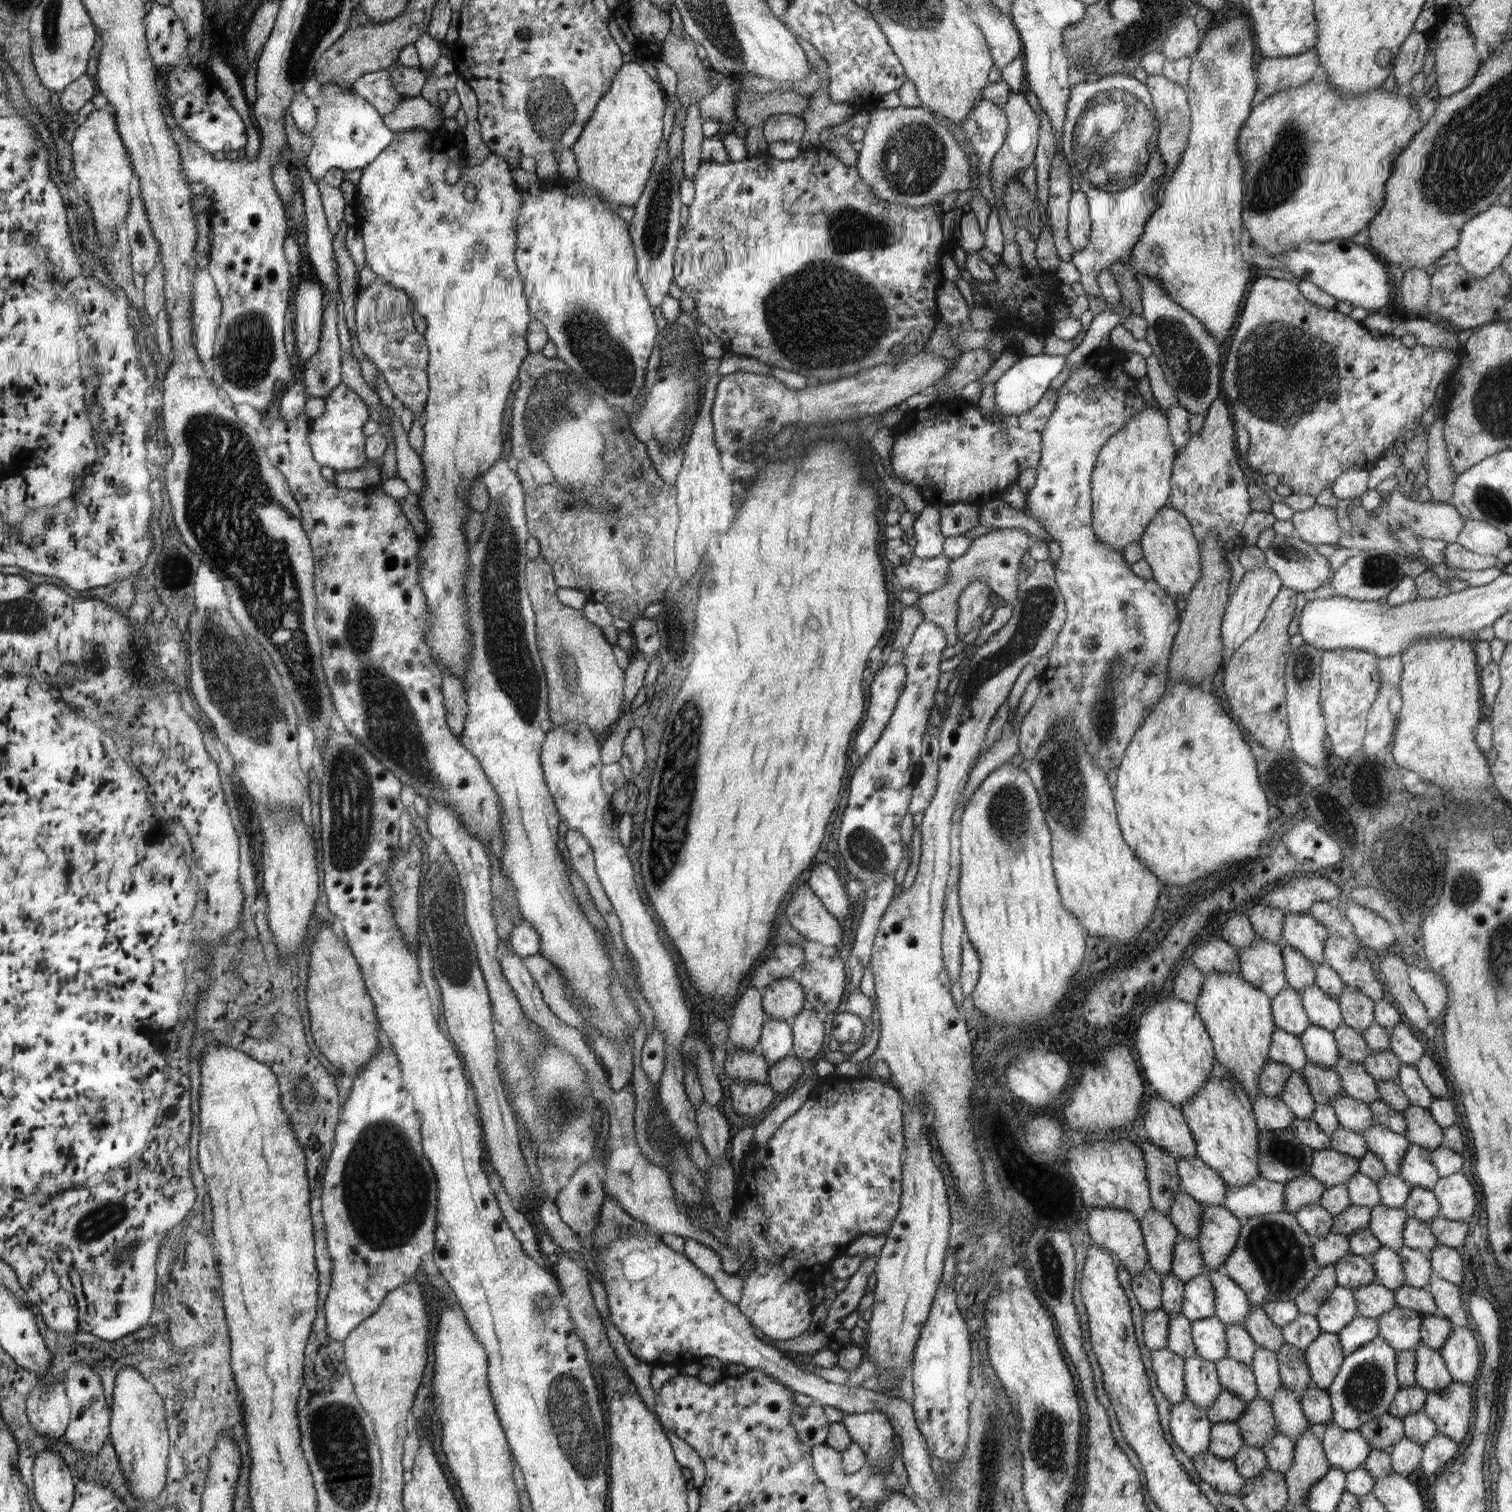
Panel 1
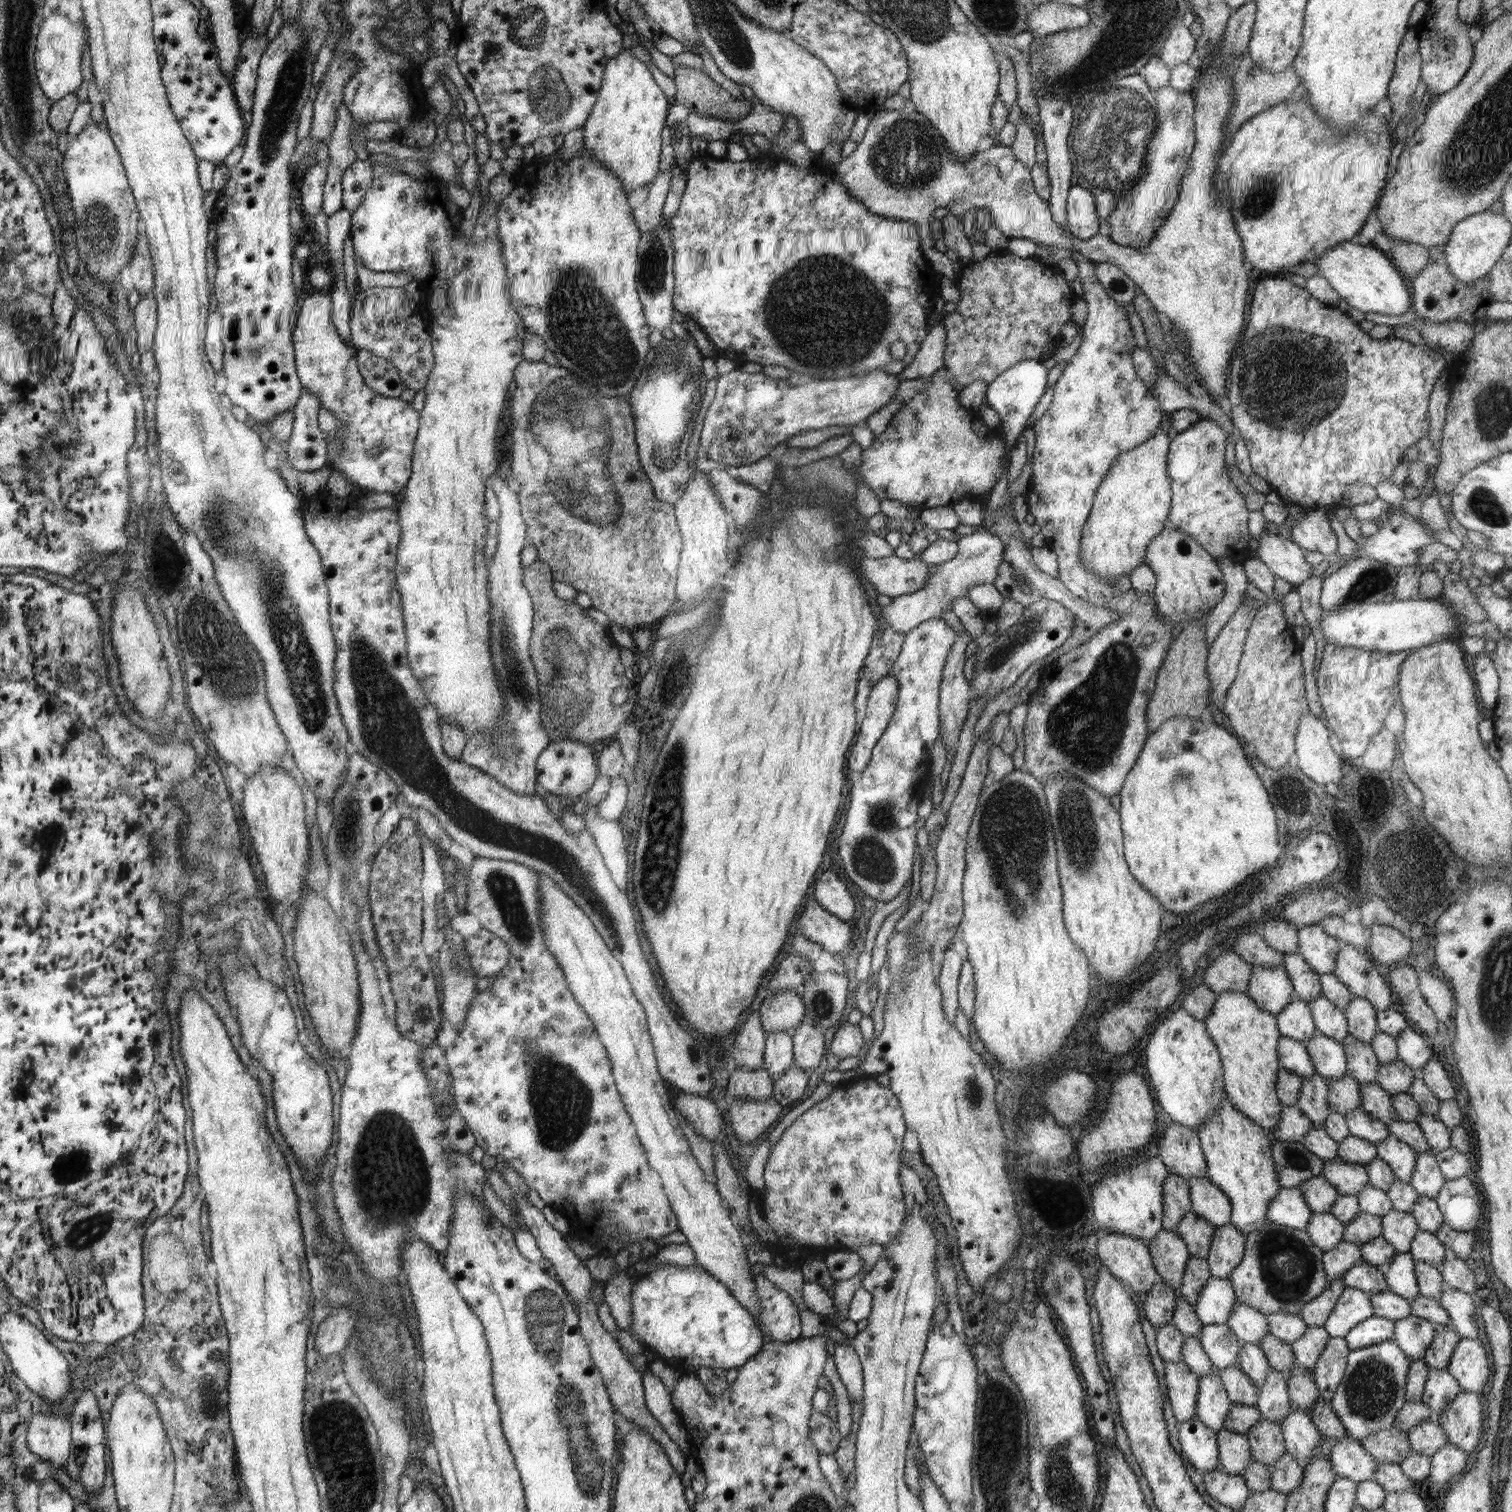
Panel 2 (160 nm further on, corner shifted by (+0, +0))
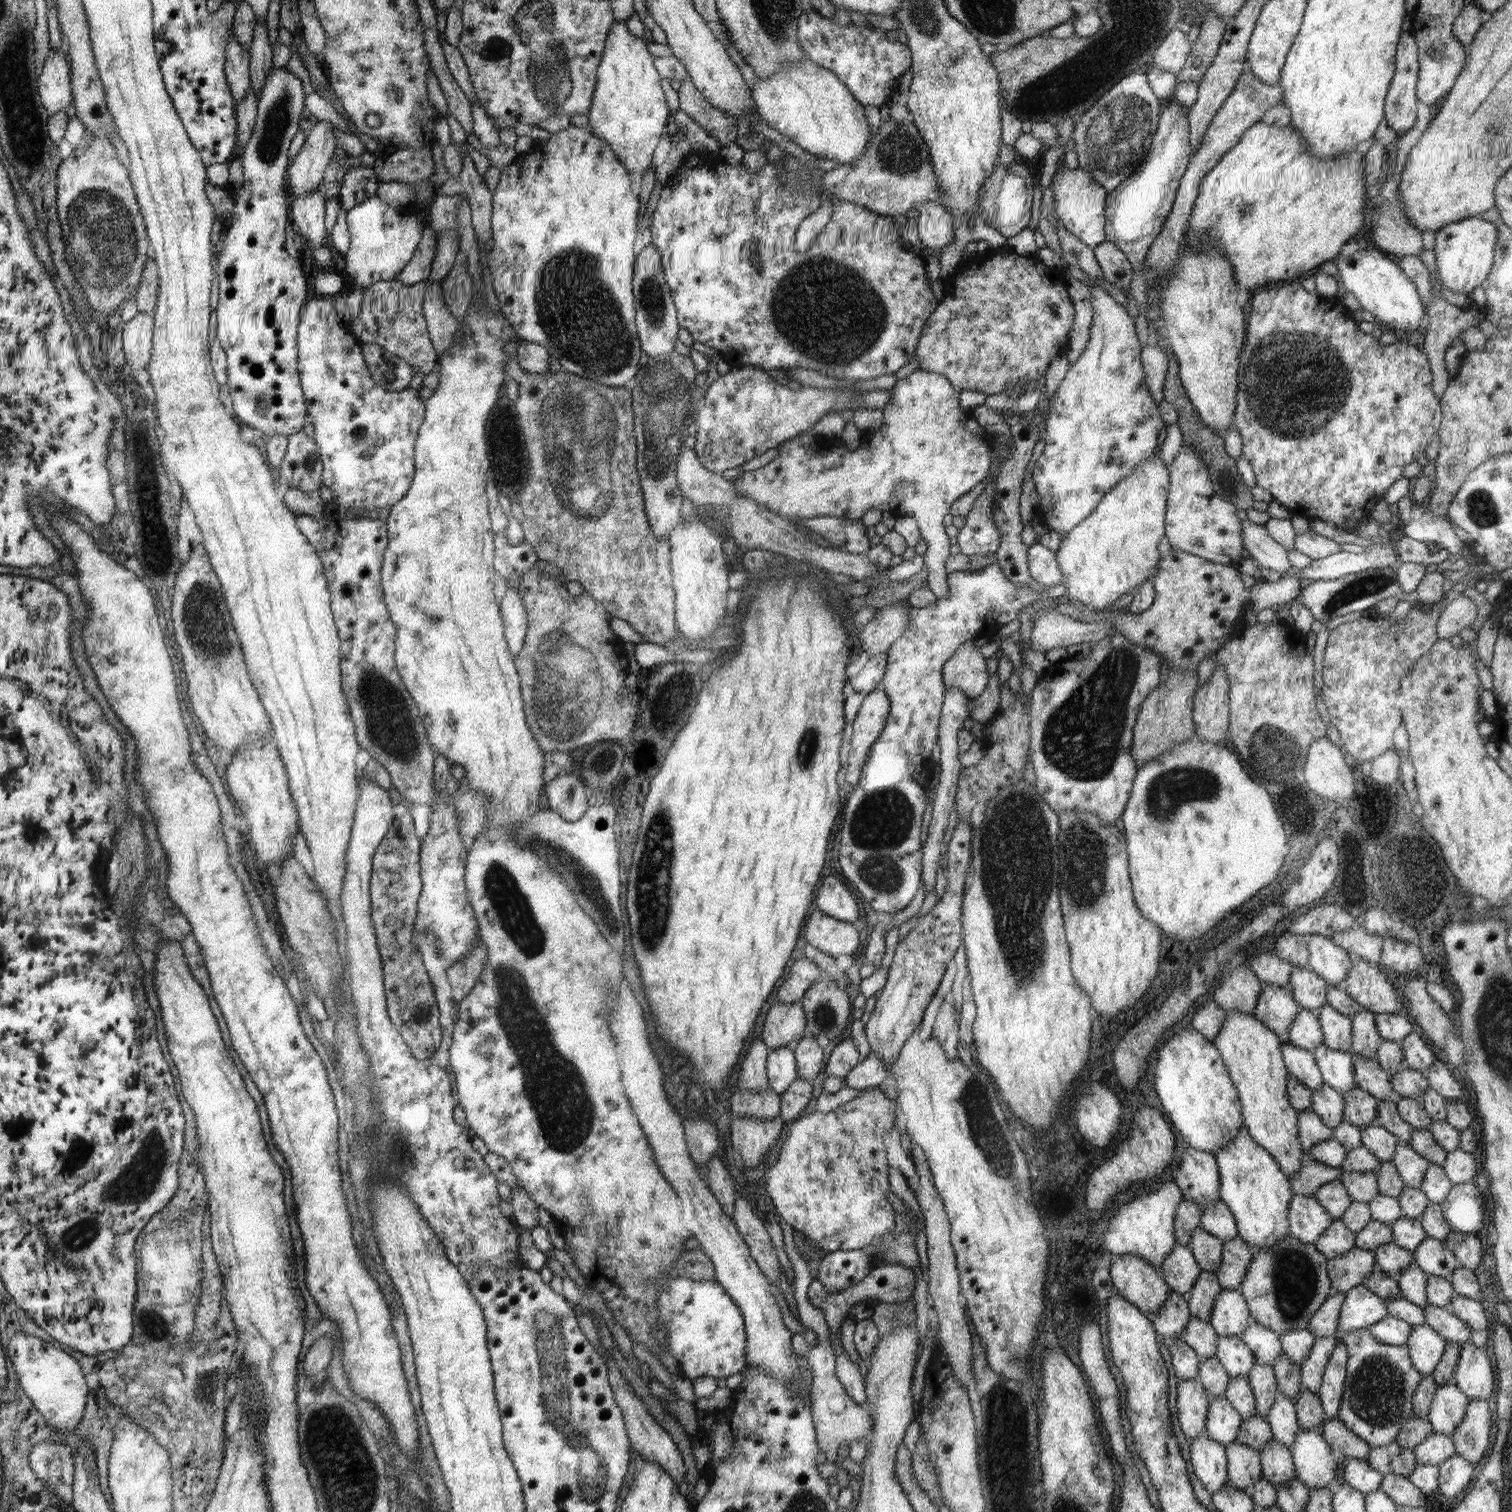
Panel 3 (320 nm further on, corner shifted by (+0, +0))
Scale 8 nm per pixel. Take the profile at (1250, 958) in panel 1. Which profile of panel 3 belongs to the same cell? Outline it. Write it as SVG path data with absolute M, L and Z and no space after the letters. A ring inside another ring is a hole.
M1262 982L1263 987L1253 1012L1253 1017L1276 1033L1282 1045L1289 1044L1288 1031L1298 1014L1299 1004L1293 999L1290 987L1272 986Z

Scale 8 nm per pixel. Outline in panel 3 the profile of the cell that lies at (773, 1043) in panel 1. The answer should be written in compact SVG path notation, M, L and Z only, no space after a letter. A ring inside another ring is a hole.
M781 1046L780 1048L772 1048L767 1056L769 1086L778 1096L785 1094L798 1078L794 1053L787 1046Z

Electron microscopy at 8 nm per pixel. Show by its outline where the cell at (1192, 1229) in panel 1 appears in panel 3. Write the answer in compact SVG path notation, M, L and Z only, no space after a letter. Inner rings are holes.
M1197 1228L1192 1232L1188 1246L1203 1271L1215 1273L1222 1262L1223 1241Z

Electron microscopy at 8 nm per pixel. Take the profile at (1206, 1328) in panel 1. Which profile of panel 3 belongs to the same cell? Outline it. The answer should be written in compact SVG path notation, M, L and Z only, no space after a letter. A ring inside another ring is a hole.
M1219 1336L1215 1357L1231 1378L1247 1378L1255 1364L1252 1350L1237 1336Z

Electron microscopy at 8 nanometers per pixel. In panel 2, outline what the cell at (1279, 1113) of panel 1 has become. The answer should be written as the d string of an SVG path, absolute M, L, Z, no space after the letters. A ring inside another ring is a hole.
M1283 1105L1283 1112L1275 1133L1280 1141L1303 1142L1313 1125L1310 1118L1297 1105Z

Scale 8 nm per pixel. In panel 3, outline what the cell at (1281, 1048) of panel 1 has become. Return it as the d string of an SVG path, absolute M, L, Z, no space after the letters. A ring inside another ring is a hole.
M1290 1044L1281 1047L1283 1059L1290 1075L1311 1091L1323 1085L1323 1076L1312 1051L1296 1048Z

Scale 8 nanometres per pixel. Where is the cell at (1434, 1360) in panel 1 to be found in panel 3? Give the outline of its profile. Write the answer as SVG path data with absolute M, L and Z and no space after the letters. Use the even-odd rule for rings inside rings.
M1452 1381L1436 1386L1428 1416L1433 1432L1452 1437L1464 1420L1468 1400Z

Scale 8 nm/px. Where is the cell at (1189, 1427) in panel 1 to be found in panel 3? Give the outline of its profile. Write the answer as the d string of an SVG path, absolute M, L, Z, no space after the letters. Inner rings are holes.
M1202 1435L1189 1440L1189 1450L1191 1454L1190 1466L1204 1488L1207 1488L1211 1493L1222 1490L1229 1479L1226 1447Z

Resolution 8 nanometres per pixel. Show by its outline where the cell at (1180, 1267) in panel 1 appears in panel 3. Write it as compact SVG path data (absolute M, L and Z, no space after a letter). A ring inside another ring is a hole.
M1203 1271L1196 1280L1193 1289L1184 1295L1191 1316L1198 1320L1209 1322L1214 1303L1223 1288L1219 1284L1219 1278L1215 1273Z

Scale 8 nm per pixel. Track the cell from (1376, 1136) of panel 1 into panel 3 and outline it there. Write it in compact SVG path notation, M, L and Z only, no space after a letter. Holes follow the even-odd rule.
M1398 1142L1392 1162L1396 1165L1405 1187L1420 1189L1429 1167L1429 1160L1418 1154L1410 1144L1406 1145Z

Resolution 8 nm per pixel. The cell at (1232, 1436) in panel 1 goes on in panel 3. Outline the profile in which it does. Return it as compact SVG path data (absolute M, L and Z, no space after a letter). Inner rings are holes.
M1237 1440L1227 1444L1225 1452L1227 1484L1249 1491L1263 1477L1260 1454Z

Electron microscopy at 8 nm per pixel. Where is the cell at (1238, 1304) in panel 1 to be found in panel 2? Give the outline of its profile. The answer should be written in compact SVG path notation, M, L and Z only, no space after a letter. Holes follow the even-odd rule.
M1236 1301L1227 1325L1231 1331L1246 1344L1260 1345L1264 1337L1269 1334L1267 1315L1258 1312L1251 1306Z

